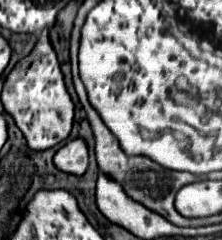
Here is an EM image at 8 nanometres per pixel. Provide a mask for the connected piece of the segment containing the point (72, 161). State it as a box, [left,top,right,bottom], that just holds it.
[54,139,88,177]

